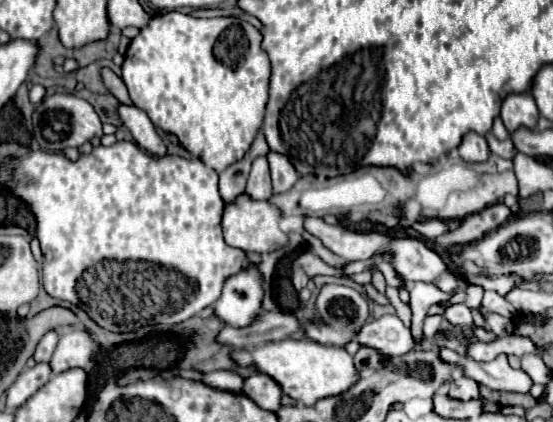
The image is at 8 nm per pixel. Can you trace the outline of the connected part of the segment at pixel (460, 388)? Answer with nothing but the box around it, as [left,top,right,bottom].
[449,377,479,401]

